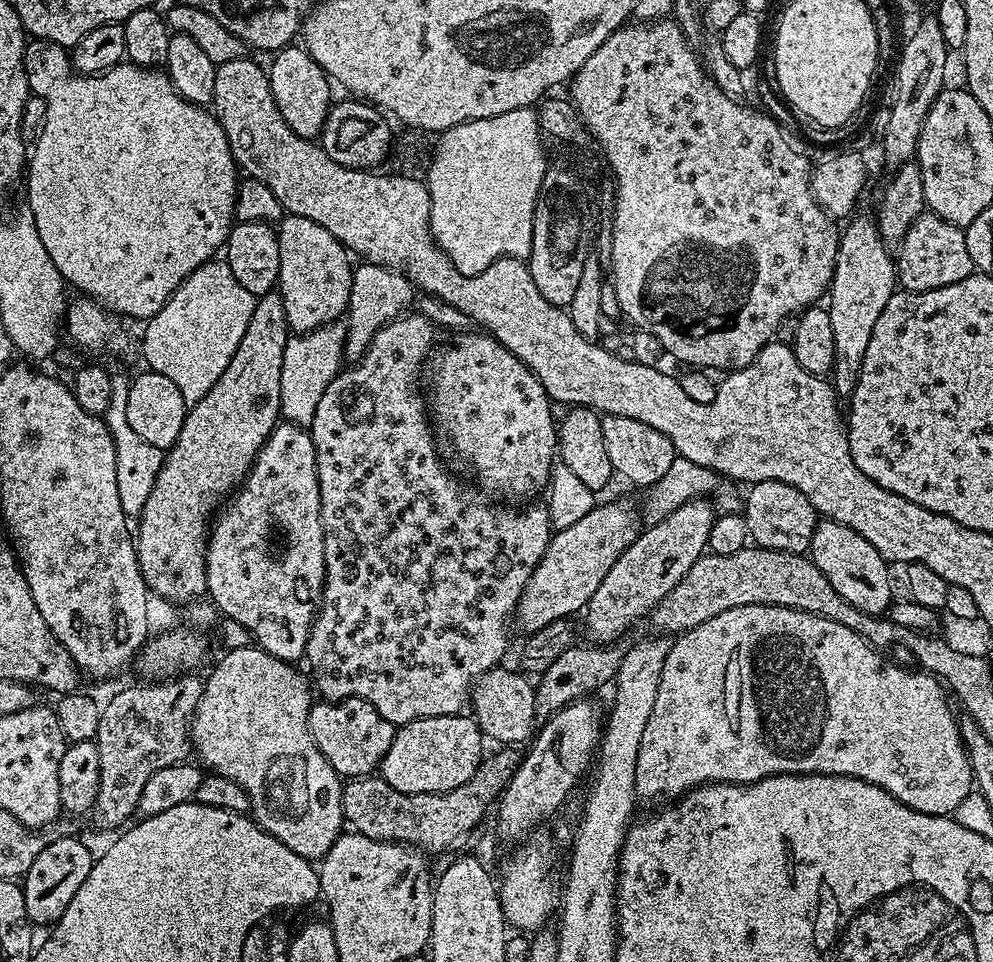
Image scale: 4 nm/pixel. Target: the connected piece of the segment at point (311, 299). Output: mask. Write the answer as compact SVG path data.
M285 215L278 225L276 237L278 238L278 262L280 263L278 291L282 298L289 329L293 333L303 334L321 328L324 324L339 321L348 311L348 299L352 285L354 264L350 259L348 249L338 242L338 238L334 238L334 234L330 234L330 230L318 226L318 222L310 222L310 218Z

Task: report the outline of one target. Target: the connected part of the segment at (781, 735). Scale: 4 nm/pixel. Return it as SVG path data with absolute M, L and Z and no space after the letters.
M777 604L734 606L734 610L722 610L722 614L714 614L714 618L710 618L710 622L702 622L702 626L694 626L688 632L679 633L671 641L666 654L666 666L662 666L662 682L658 682L654 711L650 713L646 730L642 733L642 742L638 745L637 797L641 801L653 800L656 806L660 806L665 801L679 800L684 793L701 784L753 784L767 776L781 776L789 772L799 776L853 776L867 784L884 788L898 802L922 814L952 816L959 803L974 788L972 767L968 761L968 751L964 749L964 740L960 736L957 713L952 713L944 697L945 685L935 675L924 670L907 672L884 660L884 656L883 651L867 644L858 634L854 634L854 630L850 630L850 626L842 626L842 622L830 622L830 618L815 616L797 608L783 608Z

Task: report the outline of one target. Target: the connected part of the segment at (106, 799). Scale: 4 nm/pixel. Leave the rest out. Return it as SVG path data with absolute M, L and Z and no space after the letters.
M181 674L175 678L140 682L137 688L124 688L116 692L100 710L96 731L100 785L94 809L95 822L101 829L119 829L137 815L136 807L146 782L162 767L187 761L190 756L190 725L192 714L204 693L204 680L196 674Z

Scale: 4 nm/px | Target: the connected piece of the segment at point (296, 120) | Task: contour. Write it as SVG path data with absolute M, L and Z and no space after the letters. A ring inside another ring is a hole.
M300 46L281 48L271 60L272 68L267 69L270 90L286 126L290 126L290 130L294 130L294 134L302 138L316 140L324 129L328 110L334 103L330 77L326 75L322 66L318 66L318 62L314 62L310 53Z

